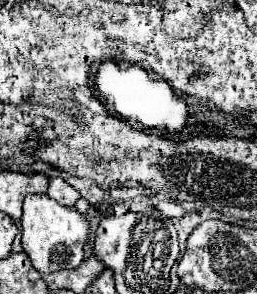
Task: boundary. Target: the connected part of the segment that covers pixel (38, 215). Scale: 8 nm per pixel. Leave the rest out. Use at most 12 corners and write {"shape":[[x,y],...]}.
{"shape":[[48,195],[24,199],[22,247],[40,273],[84,259],[88,223]]}

